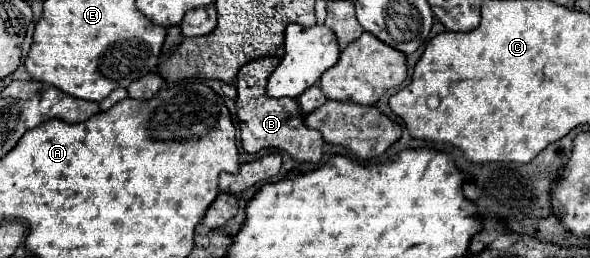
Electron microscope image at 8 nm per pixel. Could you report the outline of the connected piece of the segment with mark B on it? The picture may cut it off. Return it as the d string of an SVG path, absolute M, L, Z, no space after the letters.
M267 57L267 59L255 59L241 67L237 75L237 119L239 119L239 131L241 131L241 145L247 153L257 153L267 147L283 149L297 161L321 161L323 155L323 137L319 131L309 129L303 125L302 111L296 99L285 97L283 99L271 99L267 97L265 85L267 77L277 69L279 59Z

